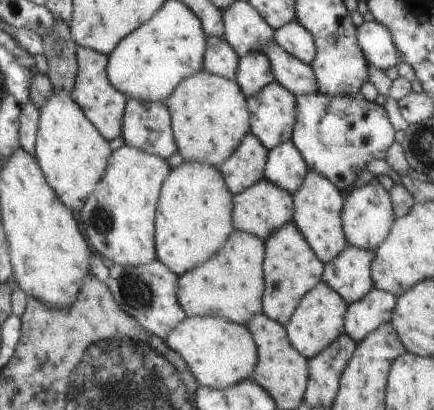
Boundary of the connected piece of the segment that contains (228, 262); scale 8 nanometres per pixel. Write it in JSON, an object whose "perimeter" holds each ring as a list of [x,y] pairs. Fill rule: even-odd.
{"perimeter":[[[234,230],[212,257],[201,266],[177,277],[178,305],[187,317],[218,316],[246,326],[253,315],[263,311],[264,256],[264,240],[257,235]]]}

